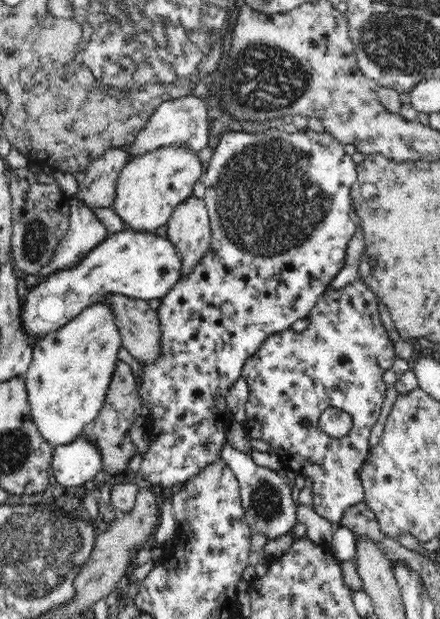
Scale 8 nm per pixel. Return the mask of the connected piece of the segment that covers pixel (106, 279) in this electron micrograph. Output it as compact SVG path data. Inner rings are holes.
M130 228L122 232L109 234L101 244L98 244L82 262L78 262L71 269L62 269L49 274L40 283L29 288L25 303L21 305L21 319L23 329L28 337L44 338L48 332L58 330L70 319L76 318L84 308L103 302L108 294L122 294L131 299L145 301L152 298L162 298L181 278L182 256L178 255L178 248L167 237L144 233Z

